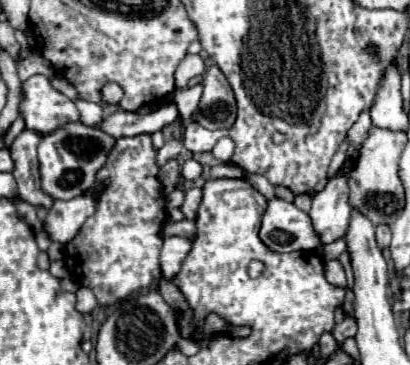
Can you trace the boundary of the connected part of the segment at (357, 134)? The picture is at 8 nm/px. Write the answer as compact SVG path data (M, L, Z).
M363 110L363 112L359 114L359 120L357 120L357 122L349 128L349 132L347 132L347 138L349 138L349 142L351 142L351 148L349 148L349 152L347 152L347 158L349 158L349 156L355 156L357 148L361 146L361 142L363 142L365 136L367 136L369 128L371 128L371 116L369 116L369 110Z

